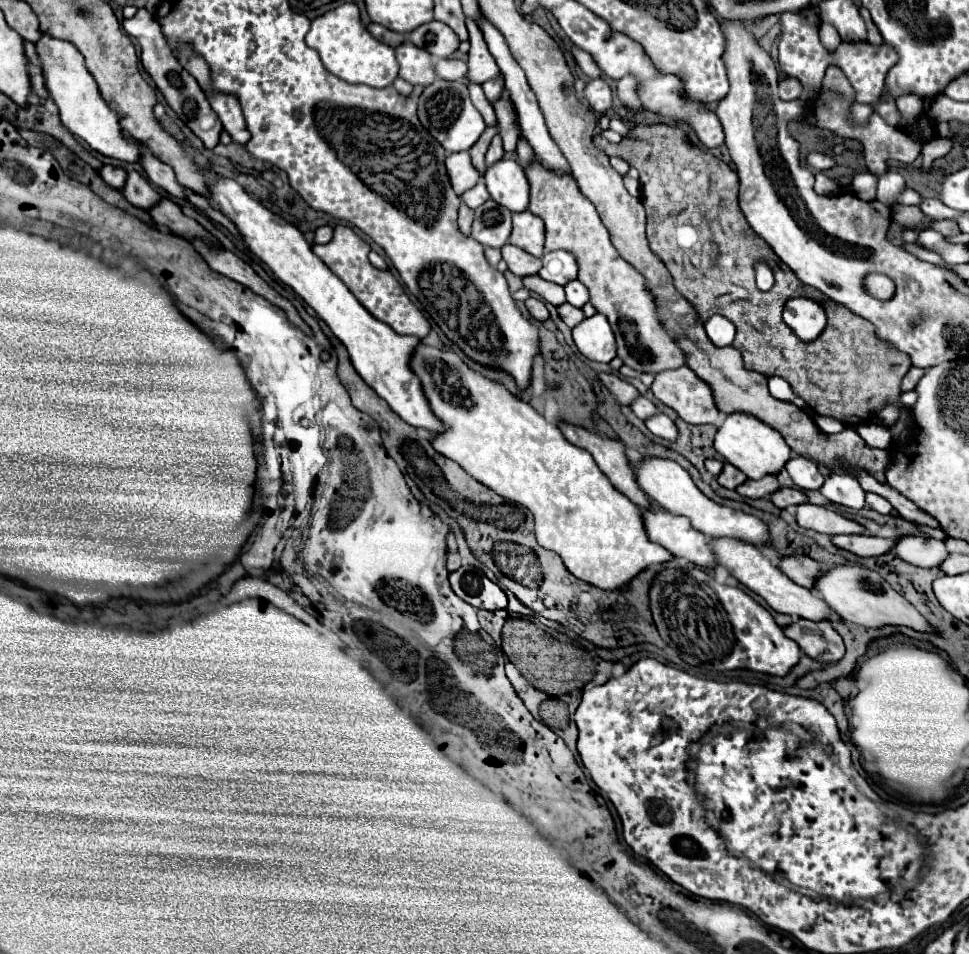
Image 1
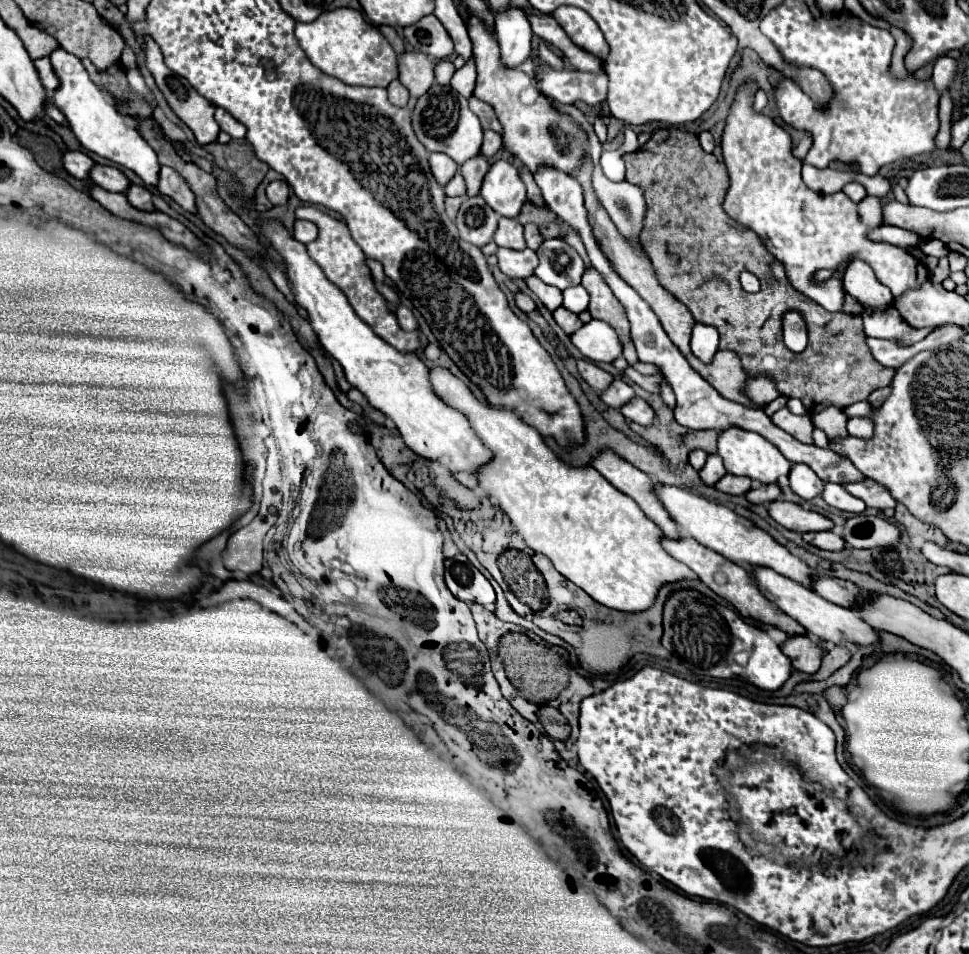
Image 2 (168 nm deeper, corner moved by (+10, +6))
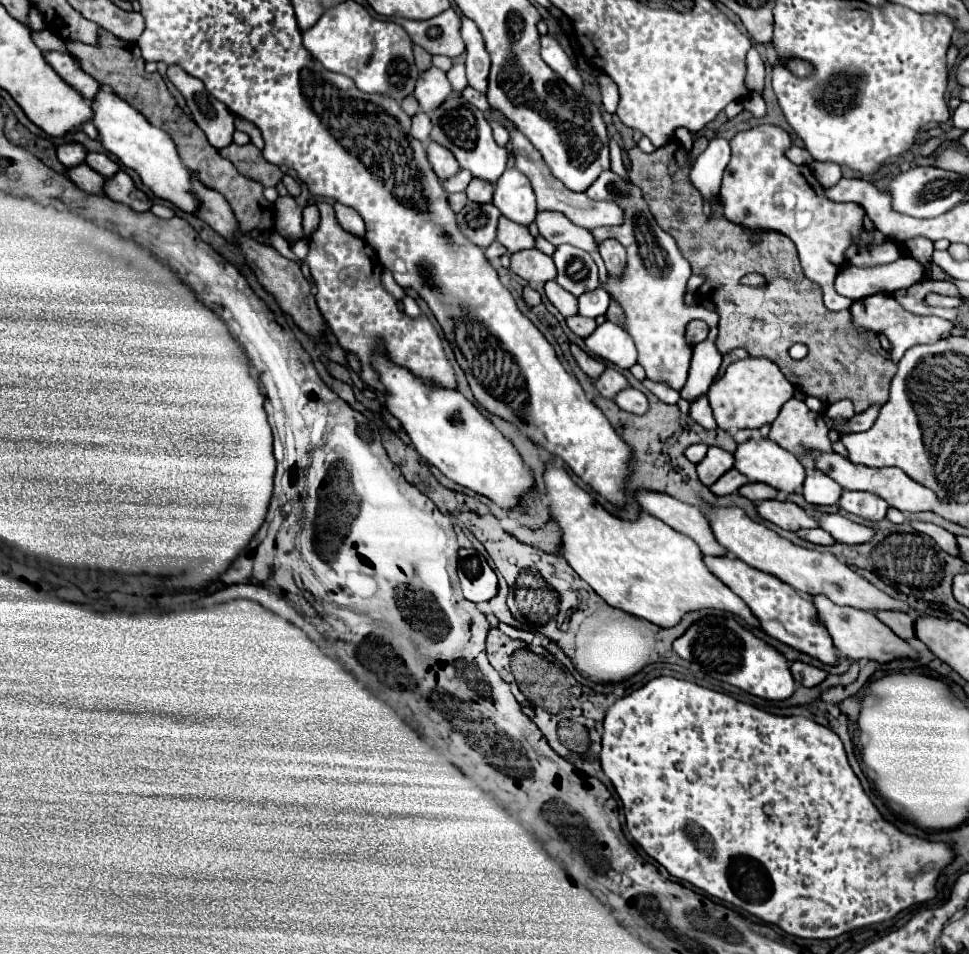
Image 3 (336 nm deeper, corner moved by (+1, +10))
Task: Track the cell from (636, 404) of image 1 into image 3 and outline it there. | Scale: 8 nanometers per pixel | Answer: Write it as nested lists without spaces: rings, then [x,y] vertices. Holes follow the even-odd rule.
[[[607,367],[607,369],[601,373],[601,377],[595,379],[595,387],[597,387],[597,391],[599,391],[603,397],[613,399],[615,393],[627,389],[629,383],[627,383],[627,379],[625,379],[619,371]]]

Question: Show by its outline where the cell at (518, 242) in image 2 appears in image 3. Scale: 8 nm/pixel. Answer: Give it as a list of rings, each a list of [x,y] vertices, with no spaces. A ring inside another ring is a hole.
[[[499,217],[499,227],[497,227],[497,241],[507,247],[509,253],[517,253],[523,249],[533,249],[535,239],[531,237],[529,229],[523,225],[515,225],[507,221],[505,217]]]

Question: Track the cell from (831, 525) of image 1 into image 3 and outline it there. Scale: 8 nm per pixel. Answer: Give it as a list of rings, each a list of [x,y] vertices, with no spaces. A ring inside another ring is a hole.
[[[761,501],[757,503],[757,513],[761,519],[775,523],[781,529],[797,531],[803,527],[817,527],[817,521],[811,519],[801,507],[787,501]]]

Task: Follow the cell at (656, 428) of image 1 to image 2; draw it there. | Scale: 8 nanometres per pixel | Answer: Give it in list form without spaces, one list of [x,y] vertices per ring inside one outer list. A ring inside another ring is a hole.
[[[634,397],[632,401],[628,401],[622,409],[622,415],[632,419],[638,425],[652,425],[654,423],[654,409],[650,409],[650,405],[646,401],[642,401],[640,397]]]

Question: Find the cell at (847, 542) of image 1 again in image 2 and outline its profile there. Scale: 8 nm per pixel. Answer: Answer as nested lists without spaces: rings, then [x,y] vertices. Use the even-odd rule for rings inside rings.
[[[816,531],[816,533],[802,533],[802,539],[818,549],[828,549],[828,551],[842,551],[846,549],[846,541],[842,541],[840,535],[834,531]]]

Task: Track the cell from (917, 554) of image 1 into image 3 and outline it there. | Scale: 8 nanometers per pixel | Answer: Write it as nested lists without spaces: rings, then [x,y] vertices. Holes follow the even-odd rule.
[[[829,513],[815,515],[815,521],[819,521],[819,527],[831,533],[831,537],[835,537],[837,543],[845,543],[845,545],[859,545],[875,535],[875,529],[853,523],[841,515],[829,515]]]

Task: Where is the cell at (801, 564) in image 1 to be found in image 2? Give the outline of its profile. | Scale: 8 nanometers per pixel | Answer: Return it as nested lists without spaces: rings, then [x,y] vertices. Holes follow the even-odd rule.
[[[824,575],[814,579],[814,591],[818,595],[822,595],[824,599],[838,603],[842,607],[850,607],[854,603],[854,597],[856,597],[856,601],[862,597],[862,593],[858,591],[858,587],[854,583],[838,579],[838,577],[824,577]]]

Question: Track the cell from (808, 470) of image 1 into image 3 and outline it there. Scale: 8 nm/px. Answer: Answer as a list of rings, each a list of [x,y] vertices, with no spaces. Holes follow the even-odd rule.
[[[815,469],[807,473],[805,485],[803,485],[803,497],[807,503],[813,505],[837,505],[843,489],[839,483],[831,481],[831,477],[825,477],[823,473],[817,473]]]

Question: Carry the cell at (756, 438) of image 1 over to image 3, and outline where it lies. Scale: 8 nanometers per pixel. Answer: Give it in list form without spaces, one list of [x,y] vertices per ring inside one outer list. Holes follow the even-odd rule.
[[[749,439],[741,443],[735,451],[735,469],[741,471],[751,483],[753,481],[767,483],[773,489],[785,493],[795,493],[805,481],[805,467],[799,463],[799,459],[769,439],[761,439],[761,441]]]

